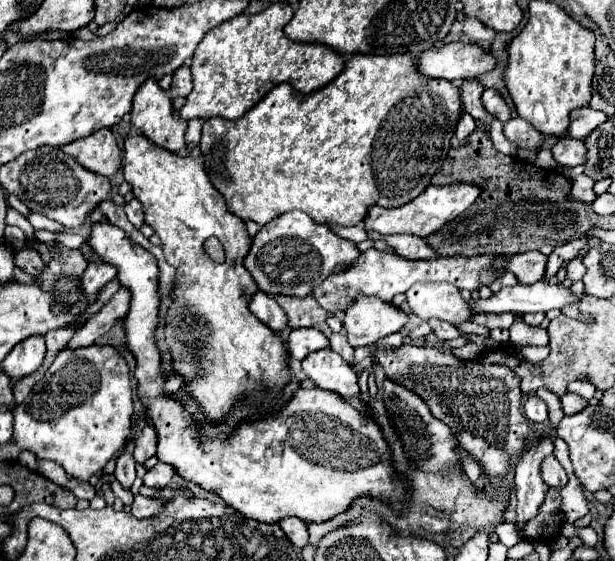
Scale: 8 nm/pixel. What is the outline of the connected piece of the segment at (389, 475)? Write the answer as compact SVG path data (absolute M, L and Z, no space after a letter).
M106 219L92 225L88 243L102 261L118 269L120 285L132 293L128 317L124 317L124 333L128 351L136 359L134 377L138 381L138 401L146 407L148 419L154 425L146 425L136 437L136 463L144 463L156 455L158 461L172 465L182 479L216 493L226 505L244 513L244 517L264 523L278 523L284 517L322 523L346 511L358 495L382 497L394 507L402 505L406 485L392 467L380 427L364 411L350 407L332 391L298 387L282 411L274 415L262 413L242 421L232 431L232 437L224 441L222 449L210 453L202 443L202 427L198 427L180 399L164 391L168 375L162 369L162 355L156 345L156 329L160 323L156 257L132 243L124 231Z

